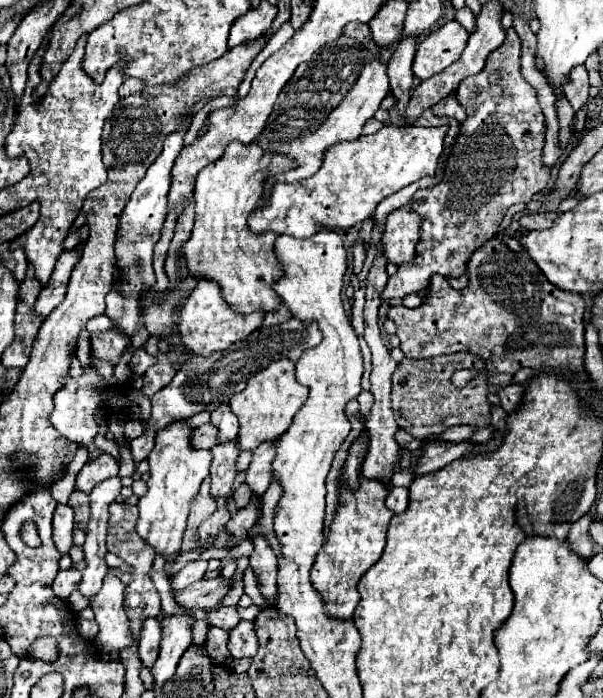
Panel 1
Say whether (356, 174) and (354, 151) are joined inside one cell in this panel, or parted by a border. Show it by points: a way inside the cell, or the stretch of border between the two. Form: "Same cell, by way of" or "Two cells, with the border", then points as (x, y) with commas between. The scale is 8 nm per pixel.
Same cell, by way of (346, 162)

